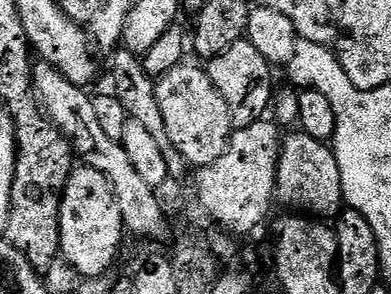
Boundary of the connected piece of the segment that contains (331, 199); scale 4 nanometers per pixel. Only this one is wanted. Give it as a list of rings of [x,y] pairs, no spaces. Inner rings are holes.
[[[297,130],[282,141],[280,163],[277,166],[276,197],[304,213],[328,218],[340,213],[344,203],[342,177],[339,176],[337,157],[332,147],[320,138]]]

